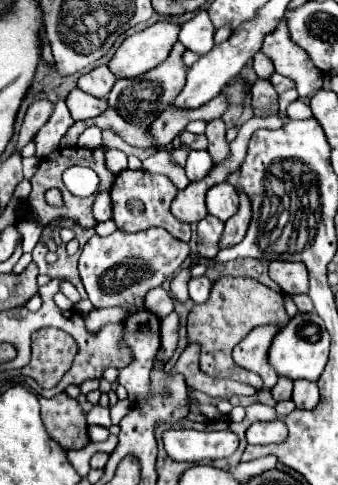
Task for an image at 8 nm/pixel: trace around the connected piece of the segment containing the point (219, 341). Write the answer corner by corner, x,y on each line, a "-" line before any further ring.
223,276
213,282
211,296
205,304
193,306
187,318
187,342
197,342
201,346
199,365
203,372
215,378
231,378
245,384
251,384
253,388
261,390
263,382
261,376
257,376
251,370
245,370
237,366
231,358
231,350
235,344
239,344
253,328
265,326
265,324
277,324
283,328
289,322
289,316
283,306
281,292
275,292
267,288
265,284
253,280
253,278
233,278

